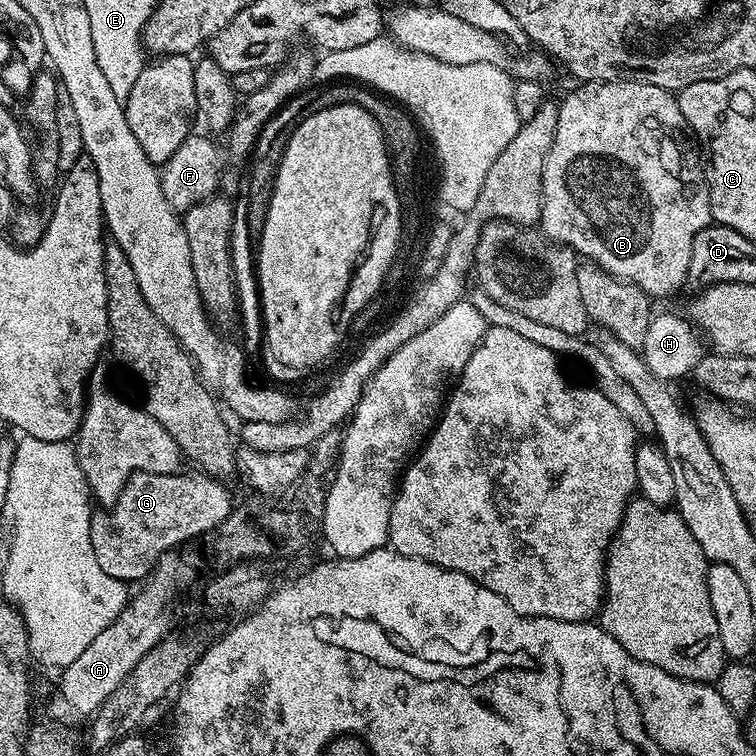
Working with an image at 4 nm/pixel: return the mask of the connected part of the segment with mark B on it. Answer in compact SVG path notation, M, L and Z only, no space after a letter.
M590 80L577 83L575 86L577 88L565 100L559 101L560 113L554 134L554 146L550 146L550 154L546 154L546 162L542 170L542 210L539 231L543 232L549 240L563 244L565 248L571 248L577 257L597 264L602 270L617 276L619 280L637 284L642 291L648 293L649 297L664 296L667 292L674 291L680 283L683 285L687 281L694 238L698 238L703 228L713 223L706 168L702 163L701 153L699 156L692 149L693 141L686 131L680 101L662 86L650 86L637 80Z

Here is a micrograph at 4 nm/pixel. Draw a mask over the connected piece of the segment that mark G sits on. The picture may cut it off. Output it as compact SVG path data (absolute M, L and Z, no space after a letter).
M187 470L170 474L150 474L135 472L128 479L128 485L122 494L107 510L100 510L93 515L90 526L90 542L94 546L94 558L98 558L98 566L110 574L110 578L118 578L125 582L143 581L156 566L156 561L166 552L179 549L179 544L187 540L203 537L213 532L218 525L232 513L234 499L224 489L221 481L199 471Z

